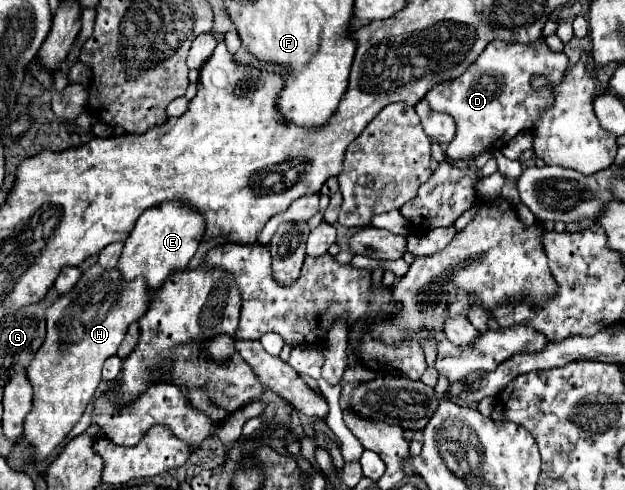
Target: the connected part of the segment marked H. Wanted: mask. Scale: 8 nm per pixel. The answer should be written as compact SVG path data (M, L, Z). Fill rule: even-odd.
M92 265L78 285L46 311L48 333L26 373L34 387L32 411L24 421L24 439L34 453L32 463L44 463L80 421L100 385L104 361L116 355L128 325L146 313L148 301L150 291L142 277L124 283L116 269L102 271Z

